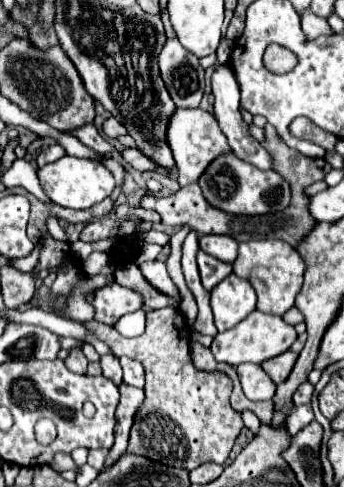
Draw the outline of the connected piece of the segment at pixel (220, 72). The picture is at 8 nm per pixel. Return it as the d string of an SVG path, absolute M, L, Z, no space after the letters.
M219 65L219 67L213 71L211 85L213 85L213 95L215 95L213 115L215 115L215 119L217 119L217 123L219 123L219 127L221 127L221 131L225 133L225 137L227 137L227 141L229 141L233 153L235 153L239 159L243 159L243 161L247 161L247 163L251 163L251 165L255 165L255 167L259 167L259 169L263 169L263 171L273 169L273 157L269 155L269 151L267 151L259 141L255 141L255 139L251 137L249 127L247 127L247 123L243 121L243 117L241 117L241 111L239 111L239 85L237 85L237 81L235 81L235 75L233 75L231 67L229 67L229 65Z

